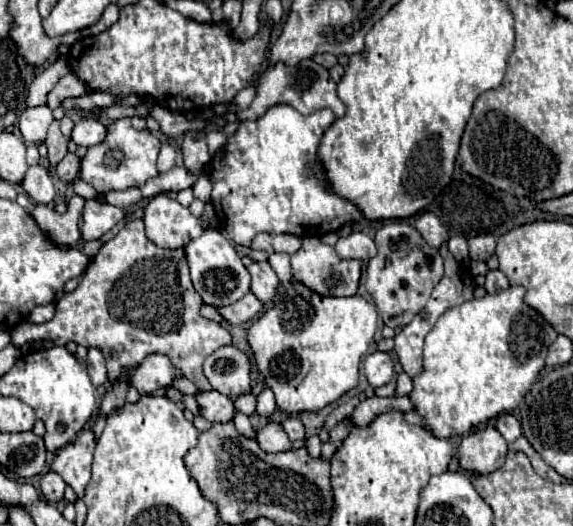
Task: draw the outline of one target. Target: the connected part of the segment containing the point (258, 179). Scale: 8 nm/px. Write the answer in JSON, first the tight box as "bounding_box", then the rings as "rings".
{"bounding_box":[209,105,363,247],"rings":[[[273,105],[259,121],[243,121],[239,129],[229,137],[227,145],[213,161],[209,179],[213,183],[211,205],[215,207],[215,215],[221,221],[221,227],[225,227],[225,235],[233,243],[249,247],[251,239],[261,231],[275,235],[291,233],[299,237],[323,237],[325,233],[339,231],[343,225],[361,219],[363,213],[357,205],[329,189],[325,167],[317,155],[321,137],[333,121],[335,115],[329,109],[305,117],[289,105]]]}

